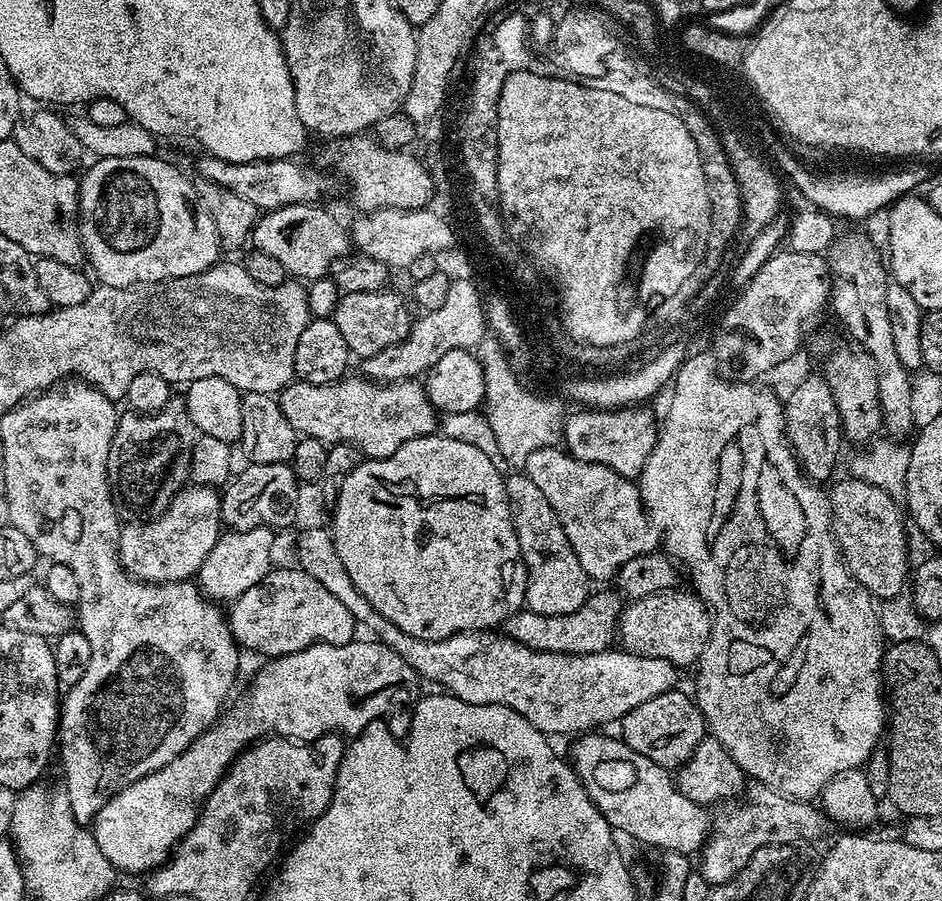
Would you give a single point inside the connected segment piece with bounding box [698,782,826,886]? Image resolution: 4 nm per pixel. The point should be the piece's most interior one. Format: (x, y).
(761, 818)

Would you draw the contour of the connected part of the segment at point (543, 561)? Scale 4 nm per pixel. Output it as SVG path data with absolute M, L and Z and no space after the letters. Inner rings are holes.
M512 474L505 477L505 484L511 503L512 520L515 522L515 532L518 534L520 557L527 570L527 609L536 614L546 614L547 617L577 612L588 597L588 577L573 554L573 548L565 536L565 531L562 530L557 515L537 488L532 490L532 497L511 496Z

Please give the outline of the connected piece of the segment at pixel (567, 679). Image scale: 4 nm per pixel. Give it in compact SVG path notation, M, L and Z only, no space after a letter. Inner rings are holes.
M346 566L340 568L338 574L338 588L330 590L330 594L334 594L334 598L338 598L338 602L342 602L342 606L346 606L346 610L350 610L350 614L356 619L357 625L361 629L369 628L371 635L375 637L379 643L385 644L390 650L394 650L400 657L408 663L413 673L417 677L425 676L428 680L433 680L436 686L447 690L451 695L461 696L466 702L471 704L501 704L510 710L514 710L518 714L522 714L522 718L526 718L526 722L530 722L540 732L545 734L553 734L552 732L572 732L571 734L583 734L589 730L599 729L599 724L608 724L619 721L620 717L627 714L630 710L634 710L634 706L642 706L642 702L650 702L650 698L658 698L658 694L666 694L673 691L677 687L676 672L677 665L671 664L669 660L663 660L657 656L640 656L637 652L629 652L627 650L609 650L606 652L595 652L594 654L570 654L569 652L543 652L542 650L534 650L527 648L525 644L519 644L518 641L512 639L511 636L503 634L493 634L491 631L484 630L478 632L455 632L452 636L447 636L441 640L423 640L422 638L414 638L410 634L406 634L402 630L398 630L398 626L394 626L394 622L390 622L382 614L378 614L378 610L374 610L370 606L370 602L358 590L358 586L354 586L354 582L350 578L350 574L346 574Z

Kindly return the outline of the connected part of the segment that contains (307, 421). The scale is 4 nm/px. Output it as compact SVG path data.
M360 374L352 375L345 375L332 384L296 380L279 391L280 409L297 434L313 436L329 446L351 444L365 457L380 460L394 454L407 440L430 436L437 431L438 413L428 401L423 383L412 378L377 382Z

